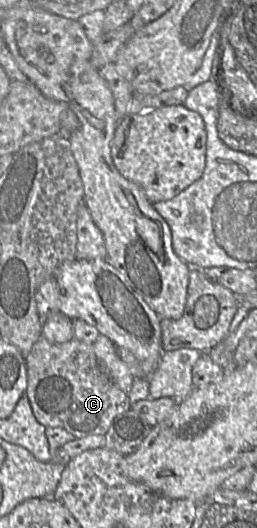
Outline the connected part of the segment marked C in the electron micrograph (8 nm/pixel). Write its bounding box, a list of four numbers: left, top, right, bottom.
[24,336,132,438]

